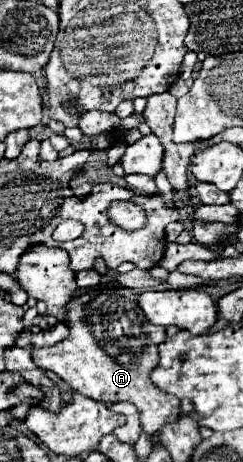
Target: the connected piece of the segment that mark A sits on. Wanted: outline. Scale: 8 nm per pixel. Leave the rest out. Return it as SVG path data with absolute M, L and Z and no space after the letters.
M93 289L85 295L75 297L69 307L67 307L67 327L69 327L69 337L53 347L43 347L43 349L33 349L33 361L37 367L45 371L57 373L75 393L81 393L89 399L103 401L107 405L113 405L117 401L129 401L133 403L139 413L141 413L141 423L145 433L149 435L153 445L159 445L159 431L167 423L175 423L181 417L181 403L169 395L163 393L153 381L151 381L151 371L157 367L157 347L165 341L165 327L153 327L151 323L145 323L145 315L141 315L141 307L137 307L137 295L119 295L109 289Z

